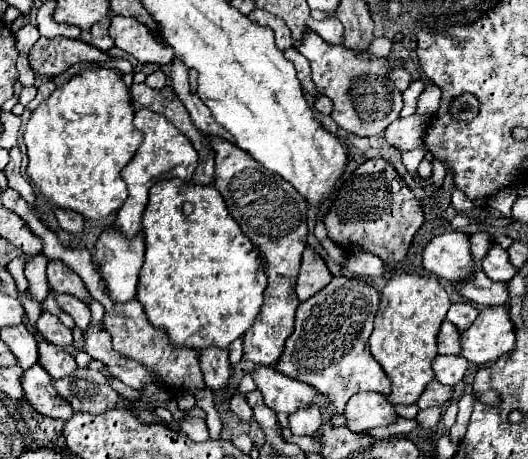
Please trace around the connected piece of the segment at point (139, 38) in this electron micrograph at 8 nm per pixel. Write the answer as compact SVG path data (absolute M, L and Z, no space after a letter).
M115 16L111 20L109 34L117 48L133 54L139 62L165 66L173 60L173 48L165 44L155 32L151 32L139 20L127 16Z

